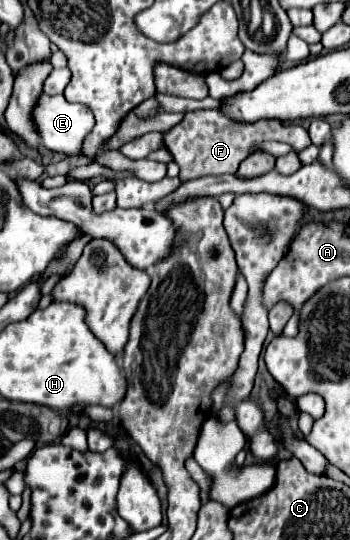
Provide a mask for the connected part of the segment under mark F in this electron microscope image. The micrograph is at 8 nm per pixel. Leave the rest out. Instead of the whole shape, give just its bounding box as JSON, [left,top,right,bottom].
[163,111,311,183]

